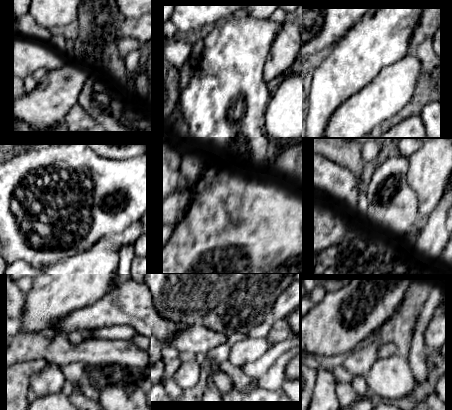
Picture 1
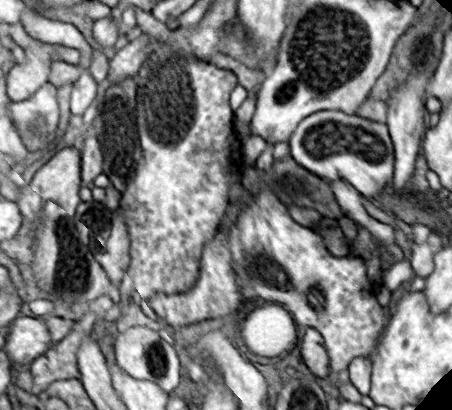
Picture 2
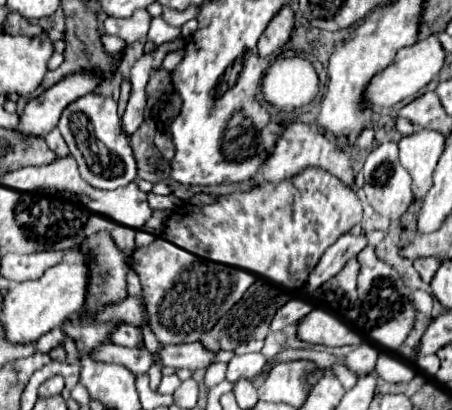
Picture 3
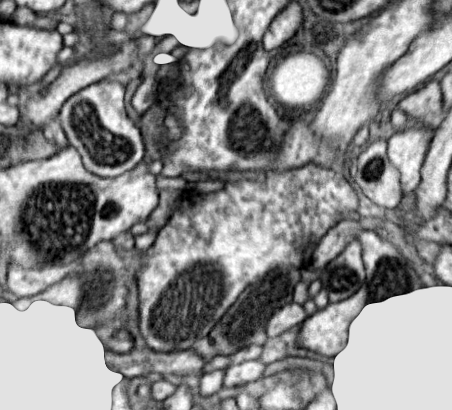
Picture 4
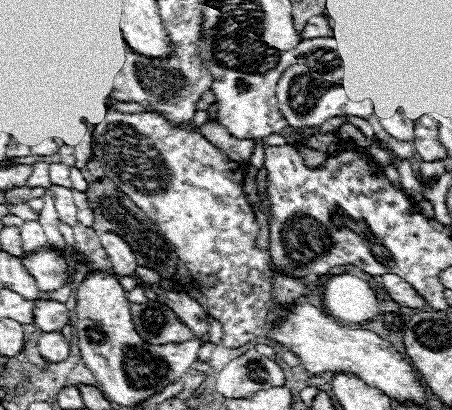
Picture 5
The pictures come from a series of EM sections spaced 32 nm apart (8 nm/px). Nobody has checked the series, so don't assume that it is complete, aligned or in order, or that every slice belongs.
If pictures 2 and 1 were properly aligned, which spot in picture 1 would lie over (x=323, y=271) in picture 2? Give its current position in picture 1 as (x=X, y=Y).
(x=207, y=126)

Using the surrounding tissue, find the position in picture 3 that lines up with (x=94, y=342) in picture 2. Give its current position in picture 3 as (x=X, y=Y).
(x=414, y=231)

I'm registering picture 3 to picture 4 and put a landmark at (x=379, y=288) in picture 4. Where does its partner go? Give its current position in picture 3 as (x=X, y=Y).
(x=372, y=308)

